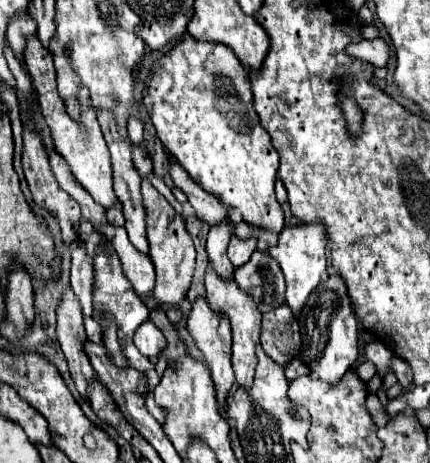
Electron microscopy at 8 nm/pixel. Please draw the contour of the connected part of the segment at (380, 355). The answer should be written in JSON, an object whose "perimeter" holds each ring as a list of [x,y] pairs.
{"perimeter":[[[370,341],[364,347],[364,357],[376,365],[376,375],[384,379],[392,371],[392,351],[380,343],[380,341]]]}

